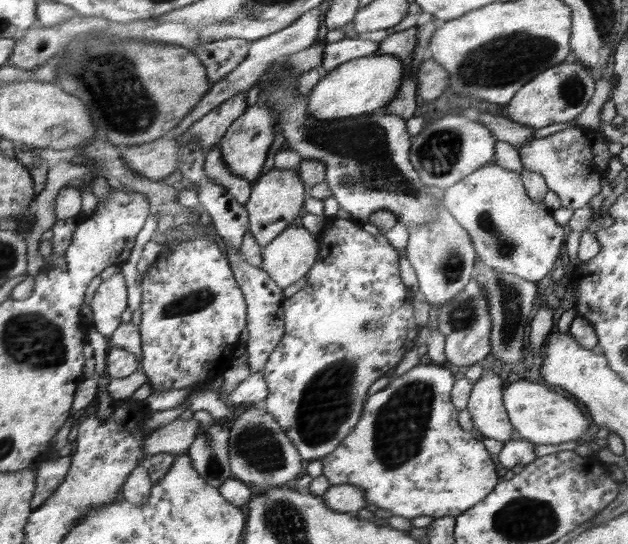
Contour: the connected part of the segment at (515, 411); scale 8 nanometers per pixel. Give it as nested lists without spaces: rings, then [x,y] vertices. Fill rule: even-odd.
[[[514,378],[503,393],[503,401],[516,431],[534,445],[566,443],[588,431],[588,417],[582,413],[582,409],[564,395],[546,389],[544,384]]]

